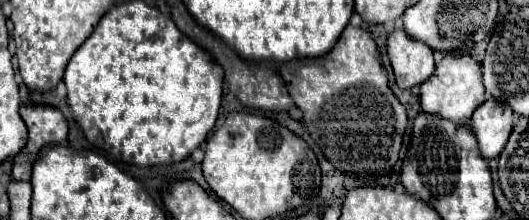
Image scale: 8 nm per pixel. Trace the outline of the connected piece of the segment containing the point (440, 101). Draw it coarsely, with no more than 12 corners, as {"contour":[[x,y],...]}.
{"contour":[[445,57],[419,89],[421,109],[469,123],[485,101],[481,63]]}

